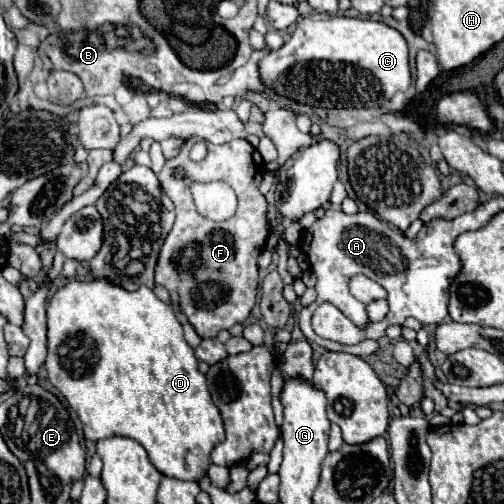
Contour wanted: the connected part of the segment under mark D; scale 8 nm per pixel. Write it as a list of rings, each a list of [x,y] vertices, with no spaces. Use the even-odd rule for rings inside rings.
[[[71,280],[65,288],[57,290],[47,306],[47,328],[49,328],[49,352],[47,352],[47,360],[45,360],[45,368],[49,374],[51,384],[67,398],[69,406],[79,414],[79,420],[83,422],[83,432],[85,438],[91,442],[103,440],[103,438],[111,438],[111,436],[125,436],[131,438],[135,442],[139,442],[145,450],[147,456],[151,460],[151,464],[169,478],[175,480],[187,480],[187,482],[199,482],[205,474],[207,468],[211,464],[209,456],[211,450],[215,448],[215,444],[223,442],[225,430],[223,430],[223,420],[221,414],[217,410],[217,406],[211,400],[211,394],[207,390],[207,380],[205,376],[197,370],[197,358],[193,354],[193,348],[185,342],[183,338],[183,328],[179,324],[179,320],[175,318],[175,312],[171,306],[167,306],[165,302],[161,302],[153,290],[149,290],[147,286],[141,286],[137,292],[127,292],[107,280],[89,280],[89,282],[77,282]]]

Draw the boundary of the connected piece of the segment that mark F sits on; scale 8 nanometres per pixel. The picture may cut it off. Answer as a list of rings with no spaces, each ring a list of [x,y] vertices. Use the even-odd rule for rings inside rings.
[[[189,138],[179,156],[165,162],[159,172],[159,182],[175,204],[177,220],[161,248],[155,282],[167,290],[179,292],[183,312],[201,338],[215,338],[221,330],[229,330],[233,324],[243,324],[255,306],[259,282],[257,256],[263,252],[269,234],[265,224],[267,200],[259,192],[265,166],[261,154],[247,140],[233,140],[221,146],[209,144],[207,156],[201,162],[193,162],[189,152],[197,142],[197,138]],[[177,168],[185,172],[183,178],[175,176]],[[213,180],[227,182],[237,194],[239,206],[231,220],[211,222],[195,210],[189,184]]]

